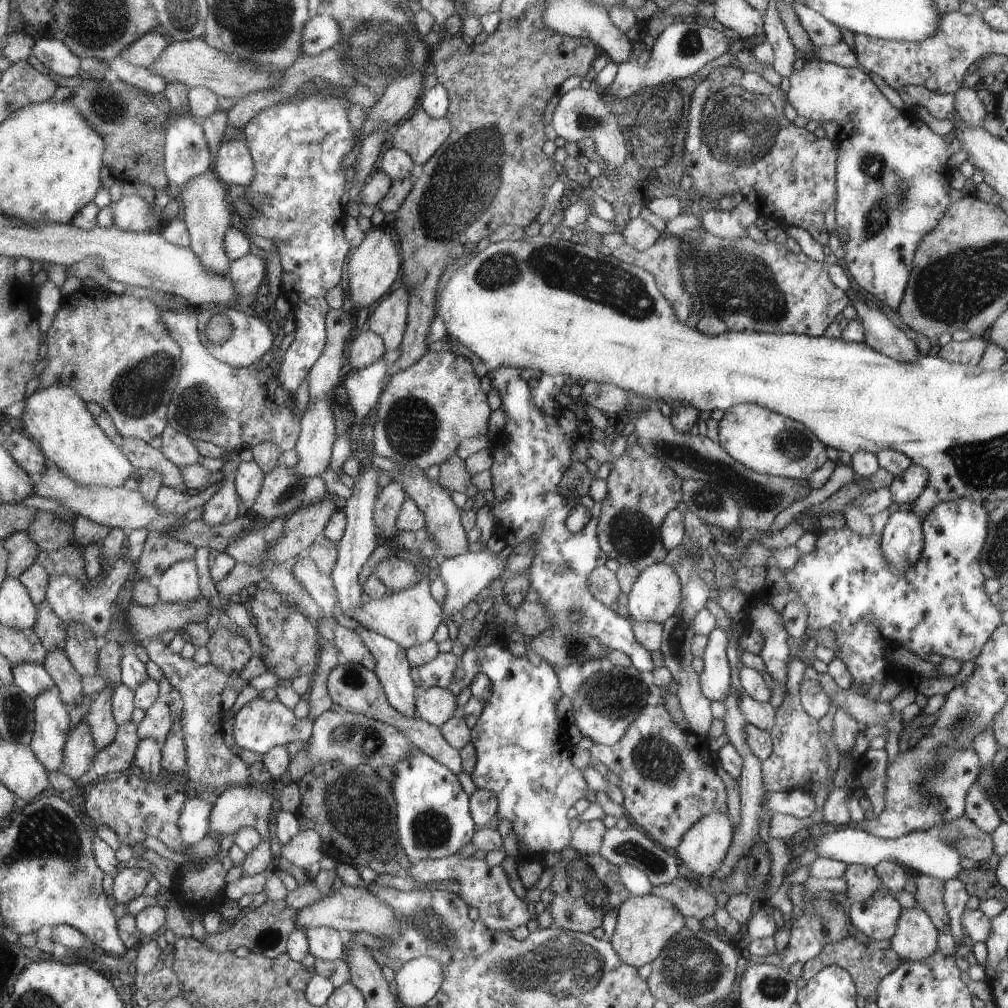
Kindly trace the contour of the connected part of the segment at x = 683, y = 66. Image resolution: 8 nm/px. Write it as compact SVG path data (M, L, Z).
M693 21L676 22L668 25L660 34L655 38L654 44L651 48L650 58L646 64L640 65L639 63L633 64L632 62L620 63L618 65L618 71L612 84L609 85L609 95L614 96L617 99L627 99L628 97L637 95L642 91L664 83L668 84L674 81L686 79L695 73L698 73L704 65L707 65L710 61L714 61L720 55L727 54L729 46L732 45L732 36L730 30L716 30L706 26L698 25Z

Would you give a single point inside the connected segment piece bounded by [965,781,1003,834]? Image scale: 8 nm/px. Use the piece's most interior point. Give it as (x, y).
(978, 807)

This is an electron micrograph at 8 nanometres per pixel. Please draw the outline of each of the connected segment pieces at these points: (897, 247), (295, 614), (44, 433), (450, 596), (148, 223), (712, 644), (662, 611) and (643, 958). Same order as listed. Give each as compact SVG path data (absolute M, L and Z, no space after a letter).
M805 59L803 69L794 70L789 81L788 102L798 116L816 121L819 125L822 122L836 122L840 126L839 135L835 138L835 230L843 254L841 263L854 287L864 296L897 310L912 272L916 247L919 247L924 235L938 224L951 203L948 191L951 190L949 181L953 170L947 168L947 160L961 149L960 141L955 137L952 142L947 142L944 136L931 132L915 114L897 110L868 74L860 69Z
M274 588L271 590L252 590L250 614L257 628L263 648L263 662L268 671L278 678L292 681L297 676L310 675L317 669L318 632L314 624L304 618L292 604Z
M47 387L25 398L26 406L20 421L21 431L28 434L43 449L43 453L48 458L48 462L54 463L70 480L83 487L122 487L132 474L132 462L126 458L121 448L116 448L116 444L111 437L103 430L103 427L95 421L93 414L88 410L87 402L84 398L73 391L70 387Z
M484 550L475 552L468 551L466 554L457 557L440 560L440 567L438 567L438 572L440 572L439 577L441 577L447 590L445 600L441 604L443 618L453 620L456 612L462 612L467 604L470 604L472 600L477 600L481 591L491 580L495 578L502 579L507 559L499 560L494 553Z
M139 195L121 196L121 198L112 203L113 217L115 227L124 231L132 231L133 233L156 233L160 227L160 221L156 214L152 214L152 210L148 202Z
M716 628L707 637L704 667L699 673L702 694L710 701L724 702L731 694L732 670L726 657L728 634L726 629Z
M662 562L641 571L627 596L629 612L626 615L630 619L663 625L679 612L683 588L680 588L679 575Z
M654 894L631 895L619 906L616 928L608 941L626 964L638 969L658 958L664 945L681 928L686 928L684 916L667 900Z

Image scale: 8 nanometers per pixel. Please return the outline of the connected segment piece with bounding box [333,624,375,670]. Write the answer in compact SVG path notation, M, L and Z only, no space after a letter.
M336 625L333 644L344 661L357 662L367 669L374 670L375 658L365 647L363 640L352 630Z

